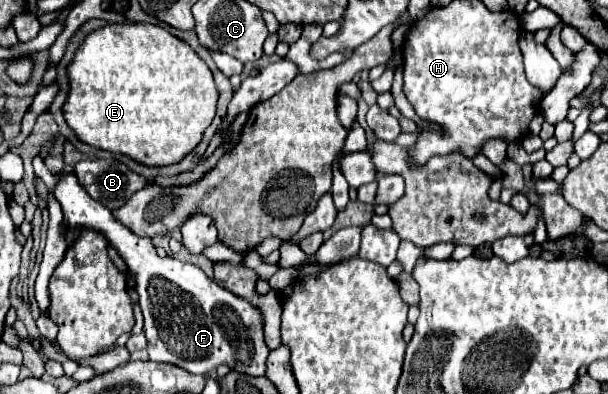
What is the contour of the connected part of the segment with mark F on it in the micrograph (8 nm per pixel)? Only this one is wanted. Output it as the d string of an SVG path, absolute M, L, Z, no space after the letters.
M74 174L60 180L54 196L62 206L64 224L68 228L92 226L102 232L124 258L128 270L136 272L136 292L144 314L146 350L150 360L170 362L200 376L214 374L220 364L226 364L240 374L264 376L270 348L264 342L262 314L256 306L216 284L216 280L208 278L198 266L184 264L174 256L160 258L150 238L136 236L120 224L112 210L104 208L104 204L92 200L88 192L84 192Z

